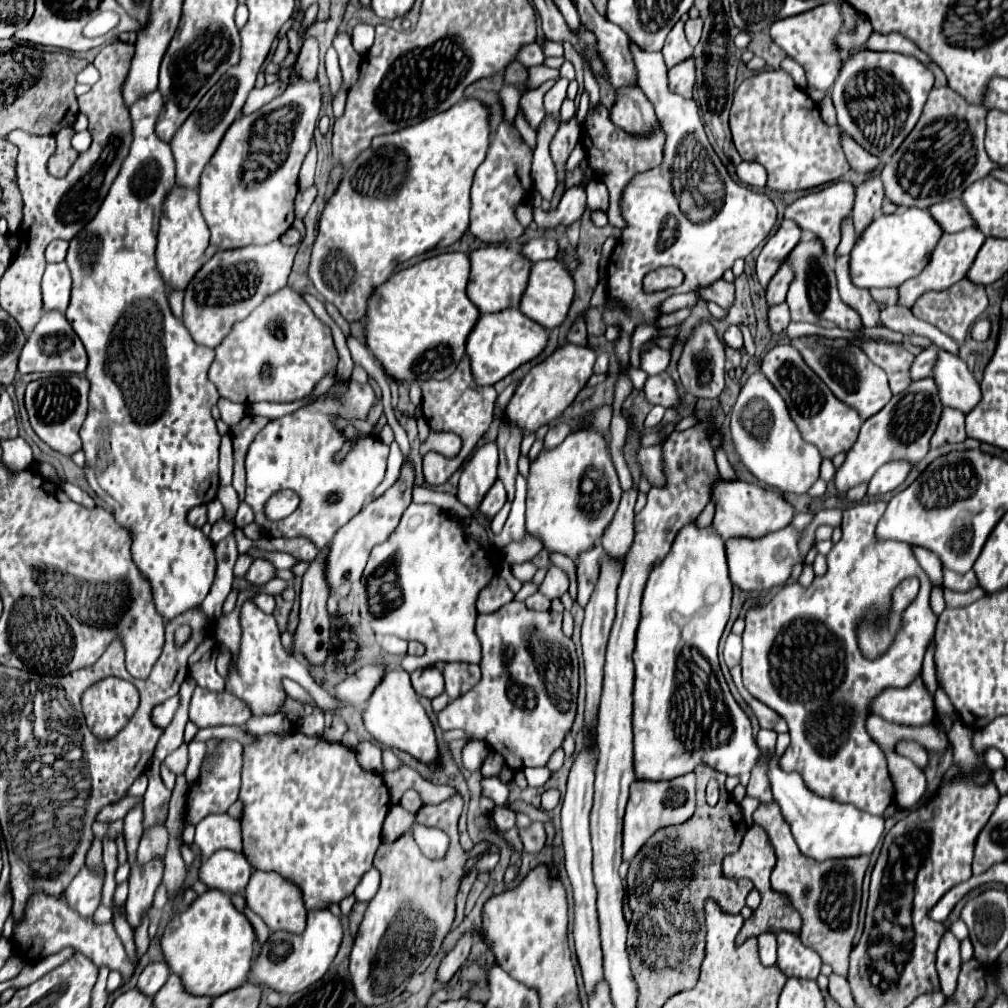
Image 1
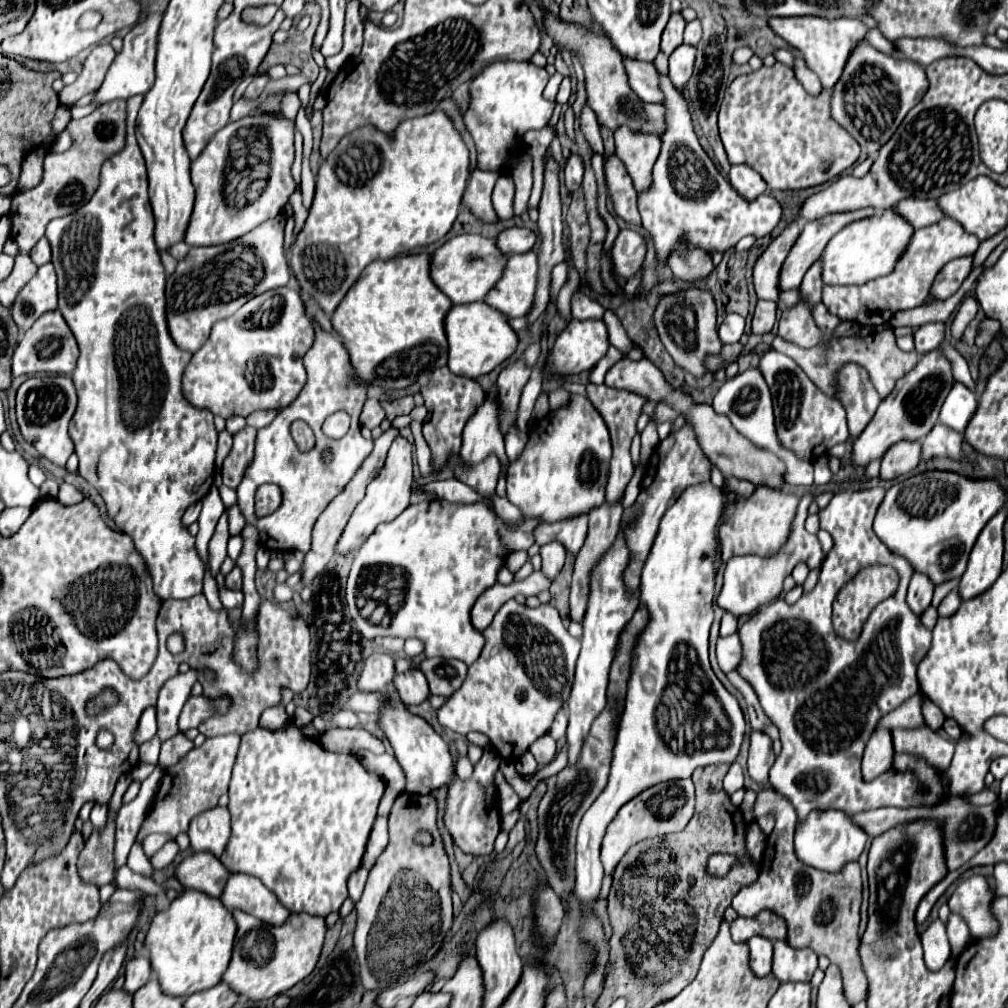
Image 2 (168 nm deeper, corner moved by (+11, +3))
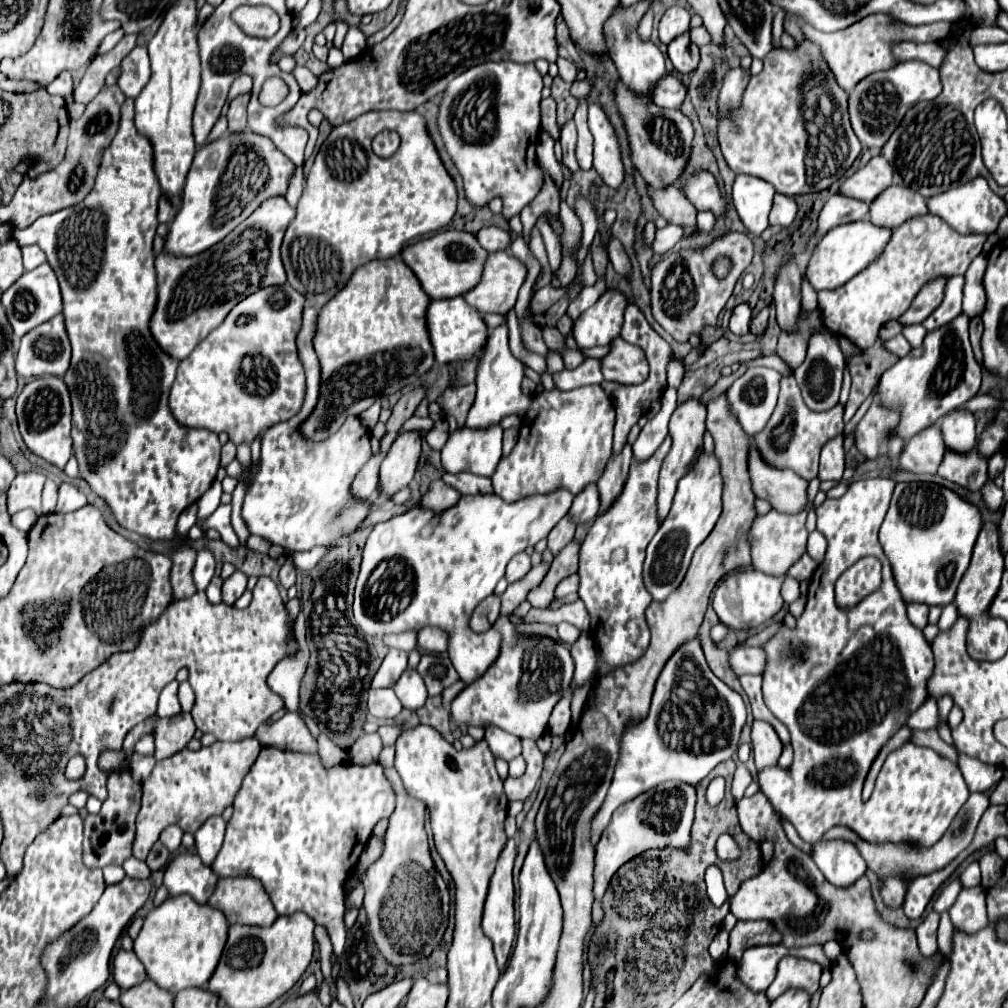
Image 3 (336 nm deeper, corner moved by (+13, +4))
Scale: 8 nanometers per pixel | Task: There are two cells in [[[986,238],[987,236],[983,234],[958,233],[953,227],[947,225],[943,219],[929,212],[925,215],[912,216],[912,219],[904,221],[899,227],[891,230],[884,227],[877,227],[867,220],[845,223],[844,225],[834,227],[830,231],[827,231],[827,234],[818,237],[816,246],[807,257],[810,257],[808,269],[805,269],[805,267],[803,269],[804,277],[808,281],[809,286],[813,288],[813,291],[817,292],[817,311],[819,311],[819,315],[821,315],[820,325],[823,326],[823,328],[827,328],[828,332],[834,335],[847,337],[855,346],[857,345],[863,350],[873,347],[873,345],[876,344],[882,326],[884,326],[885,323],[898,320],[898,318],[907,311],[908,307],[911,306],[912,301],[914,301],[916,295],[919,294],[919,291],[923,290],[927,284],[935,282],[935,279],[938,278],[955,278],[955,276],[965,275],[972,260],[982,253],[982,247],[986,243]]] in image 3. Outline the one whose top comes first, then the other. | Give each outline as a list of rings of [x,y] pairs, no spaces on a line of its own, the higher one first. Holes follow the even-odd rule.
[[[929,212],[925,215],[912,216],[912,219],[904,221],[891,231],[892,235],[884,250],[877,259],[869,263],[864,271],[859,271],[858,275],[852,276],[852,279],[844,286],[836,290],[817,291],[817,311],[821,315],[820,325],[834,335],[847,337],[855,346],[863,350],[876,344],[882,326],[898,320],[927,284],[935,282],[938,278],[955,278],[955,276],[965,275],[972,260],[982,253],[982,247],[987,238],[983,234],[958,233],[943,219]]]
[[[867,220],[845,223],[834,227],[827,234],[818,237],[816,246],[808,257],[808,269],[803,269],[804,277],[808,281],[813,291],[836,290],[858,275],[859,271],[864,271],[873,259],[877,259],[890,240],[892,231],[888,228],[877,227]]]

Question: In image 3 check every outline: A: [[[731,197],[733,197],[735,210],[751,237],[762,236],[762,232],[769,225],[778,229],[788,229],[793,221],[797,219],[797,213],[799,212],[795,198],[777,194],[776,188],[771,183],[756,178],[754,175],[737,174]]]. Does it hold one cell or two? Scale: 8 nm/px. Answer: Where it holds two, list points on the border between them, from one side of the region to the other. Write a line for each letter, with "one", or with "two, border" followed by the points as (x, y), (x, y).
A: two, border (777, 194), (774, 197), (768, 215), (769, 224)

